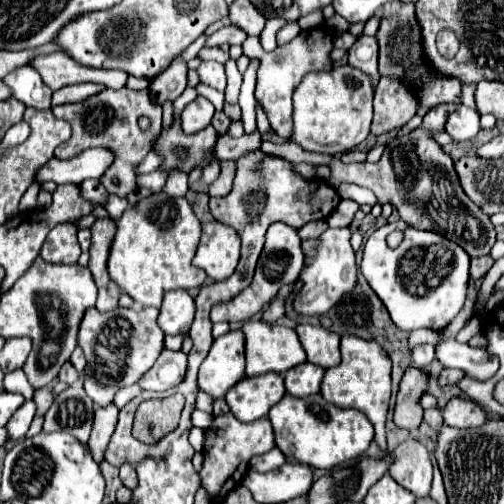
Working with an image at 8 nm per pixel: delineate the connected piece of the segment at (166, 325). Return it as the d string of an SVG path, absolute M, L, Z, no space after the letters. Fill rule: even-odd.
M171 290L165 294L157 324L165 334L187 334L195 316L195 300L187 290Z

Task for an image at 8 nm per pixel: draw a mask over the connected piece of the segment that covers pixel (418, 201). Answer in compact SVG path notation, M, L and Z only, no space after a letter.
M439 104L437 108L433 108L419 128L415 128L411 134L405 134L403 138L391 140L385 146L381 160L375 164L343 164L337 156L327 158L327 164L331 168L327 184L331 188L337 188L341 182L351 182L369 188L381 204L389 202L391 206L395 206L407 226L443 234L447 240L459 244L471 258L477 258L487 256L493 248L495 228L487 214L483 214L479 206L475 206L467 198L467 194L463 194L453 168L453 160L441 150L437 142L429 138L431 130L443 130L443 120L447 120L447 114L451 114L451 110L455 108L455 104Z

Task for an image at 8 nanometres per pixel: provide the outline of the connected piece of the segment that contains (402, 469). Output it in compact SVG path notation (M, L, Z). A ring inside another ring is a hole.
M405 440L395 448L397 462L389 468L389 474L403 488L415 496L427 496L433 478L433 466L427 448L419 440Z

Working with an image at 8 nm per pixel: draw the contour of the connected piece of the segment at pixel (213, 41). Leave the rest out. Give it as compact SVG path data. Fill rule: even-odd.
M227 24L221 30L217 30L215 34L207 36L205 46L209 48L209 46L219 46L219 44L243 44L245 38L247 38L247 34L241 28L237 28L233 24Z

